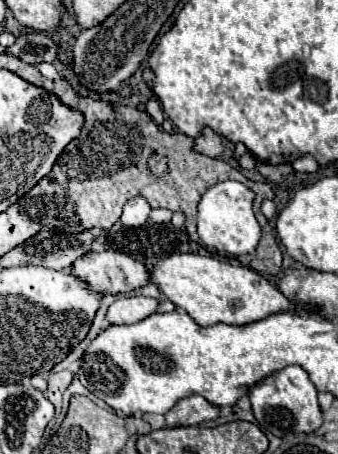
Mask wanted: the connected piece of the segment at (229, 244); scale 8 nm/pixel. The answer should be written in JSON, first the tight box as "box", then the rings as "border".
{"box":[197,180,260,254],"border":[[[234,180],[218,183],[206,192],[198,203],[197,231],[200,242],[224,254],[250,254],[260,240],[260,226],[252,212],[254,193],[244,184]]]}

